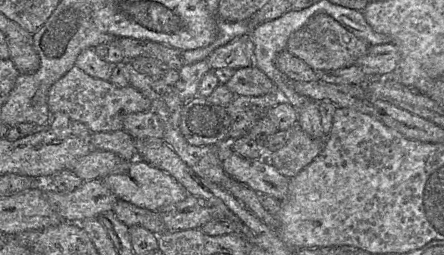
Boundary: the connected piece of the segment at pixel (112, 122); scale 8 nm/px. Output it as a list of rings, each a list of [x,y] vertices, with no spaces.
[[[76,65],[52,85],[48,92],[47,102],[50,113],[64,112],[71,120],[85,124],[92,133],[123,130],[123,119],[127,114],[151,109],[151,101],[130,84],[125,87],[117,87],[110,81],[91,77]]]

